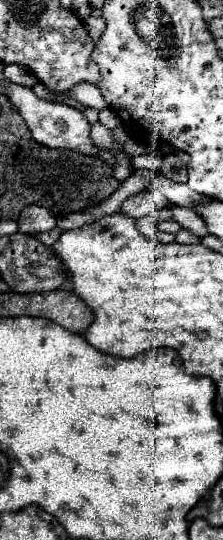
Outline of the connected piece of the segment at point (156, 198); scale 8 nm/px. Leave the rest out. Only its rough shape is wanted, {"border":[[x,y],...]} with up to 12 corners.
{"border":[[151,190],[127,198],[121,206],[131,218],[165,208],[169,198]]}

